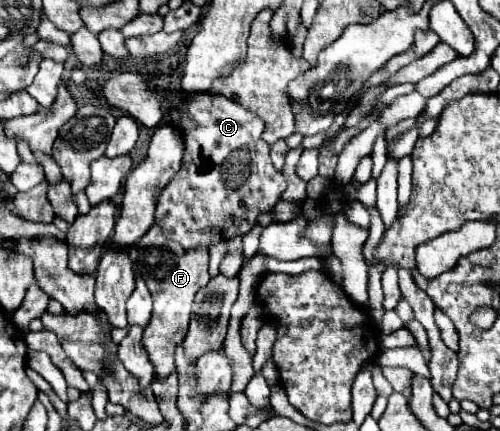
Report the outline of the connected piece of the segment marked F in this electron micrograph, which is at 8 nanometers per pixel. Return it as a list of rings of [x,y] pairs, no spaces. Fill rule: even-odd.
[[[152,225],[150,231],[136,243],[138,249],[138,273],[144,277],[152,299],[156,299],[154,315],[144,329],[142,343],[150,355],[152,365],[156,365],[156,377],[164,379],[174,369],[174,351],[182,343],[188,323],[190,323],[190,309],[194,303],[194,295],[210,281],[208,275],[208,249],[194,247],[192,251],[184,251],[178,243],[168,241],[162,235],[162,229]]]

